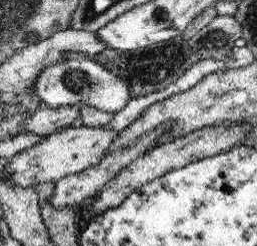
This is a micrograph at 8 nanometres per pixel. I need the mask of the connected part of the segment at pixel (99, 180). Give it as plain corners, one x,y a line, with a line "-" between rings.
155,128
152,132
141,136
139,139
133,141
127,147
118,149
115,152
111,152
103,159
100,159
95,165
84,169
79,173
62,177
53,185
53,193
47,197
47,204
53,206
53,208
64,208
65,206
71,206
75,209
83,207
83,202
87,197
92,197
105,185
110,179
113,179
126,165
129,165
131,161
139,157
143,157
147,152
151,150
151,145
157,141
157,137
161,137
163,128

